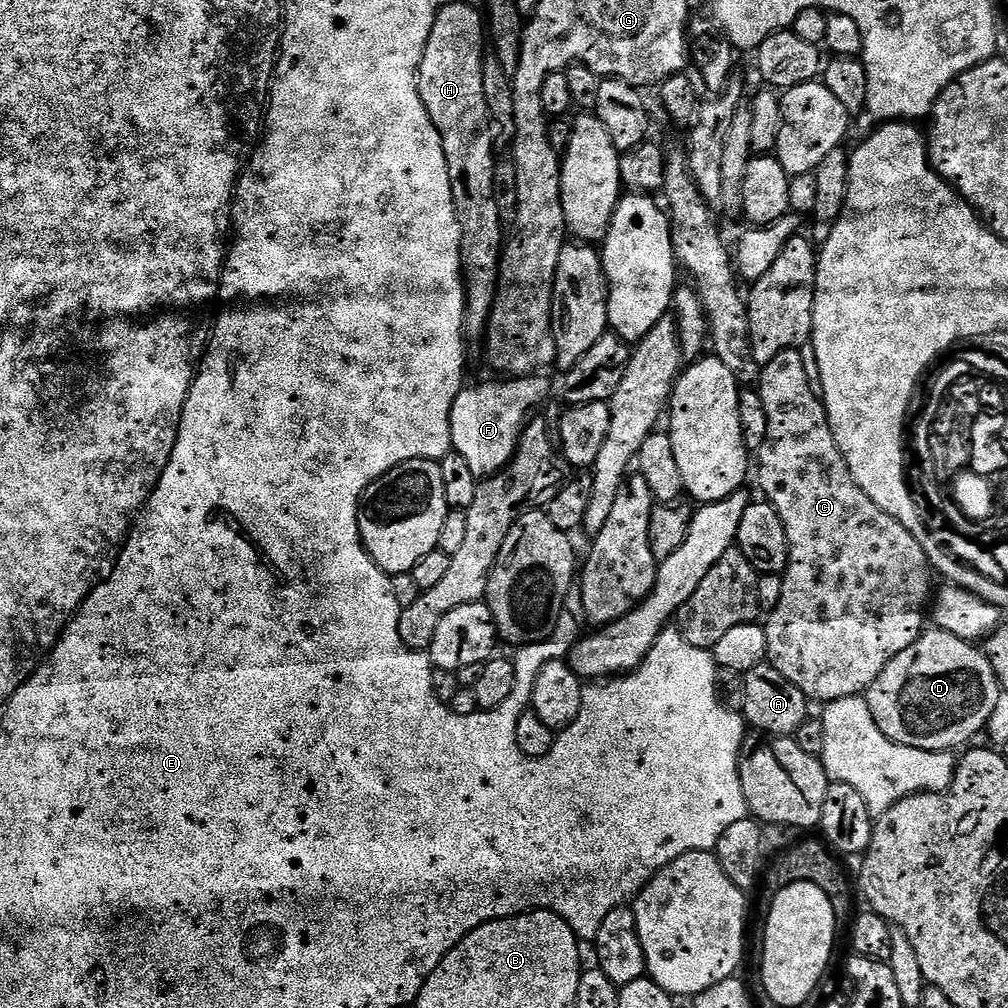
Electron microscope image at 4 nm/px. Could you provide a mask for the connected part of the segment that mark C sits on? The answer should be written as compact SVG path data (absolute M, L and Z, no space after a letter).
M791 348L778 354L778 358L774 358L774 362L761 367L758 381L758 391L762 403L766 406L766 418L768 419L766 442L760 447L758 453L760 488L768 495L765 496L767 503L772 504L778 518L782 518L782 526L786 526L786 538L788 539L788 567L782 573L782 596L772 612L767 613L764 629L768 647L767 663L772 664L778 670L778 674L782 674L782 678L794 682L794 686L798 686L798 690L802 690L802 694L809 700L827 702L867 693L874 678L878 678L878 674L882 674L882 670L886 670L888 663L894 658L898 658L898 654L902 654L902 650L906 650L906 646L914 646L914 642L926 627L924 616L926 620L926 609L929 607L930 597L934 592L934 587L932 588L934 572L928 563L928 555L922 550L918 538L914 538L914 534L910 534L910 530L906 530L906 526L902 526L902 522L890 518L890 514L886 514L881 508L874 506L874 502L870 502L866 490L862 490L862 486L858 486L858 482L854 482L854 478L850 474L850 466L846 466L846 458L842 458L842 450L838 450L838 442L830 430L824 401L814 387L809 361L808 364L804 361L802 353L803 351Z

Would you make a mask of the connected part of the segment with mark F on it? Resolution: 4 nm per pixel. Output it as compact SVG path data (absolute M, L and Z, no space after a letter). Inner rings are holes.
M533 374L519 378L496 378L500 380L488 380L485 384L465 386L454 398L452 413L450 414L450 430L452 431L453 449L460 455L464 455L467 465L478 478L487 478L499 472L508 464L516 452L516 444L520 440L520 433L529 419L531 408L536 408L548 396L547 375Z

